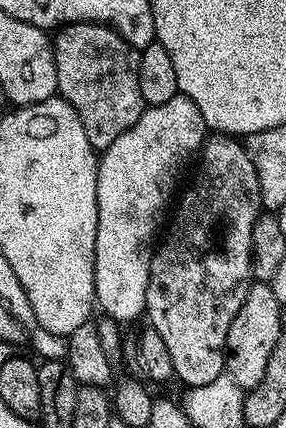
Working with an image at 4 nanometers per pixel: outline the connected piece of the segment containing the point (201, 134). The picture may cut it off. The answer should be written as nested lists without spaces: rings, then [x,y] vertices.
[[[177,93],[173,100],[165,104],[147,106],[143,115],[107,150],[102,151],[97,172],[97,240],[95,241],[95,300],[98,309],[108,318],[114,318],[120,324],[131,322],[134,318],[142,319],[147,309],[147,289],[151,261],[157,249],[155,237],[163,226],[163,217],[167,214],[167,205],[176,197],[175,189],[179,186],[179,177],[187,166],[187,161],[198,150],[204,149],[209,131],[201,116],[197,104]]]

